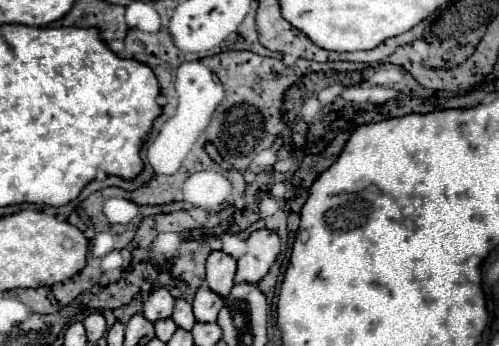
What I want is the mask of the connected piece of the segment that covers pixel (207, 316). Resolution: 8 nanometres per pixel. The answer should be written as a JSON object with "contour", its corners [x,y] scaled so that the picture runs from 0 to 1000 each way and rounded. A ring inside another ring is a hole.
{"contour":[[[399,829],[391,864],[387,864],[387,905],[391,922],[403,934],[423,934],[435,922],[439,893],[451,882],[451,864],[435,853],[431,841],[419,841],[419,829]]]}

